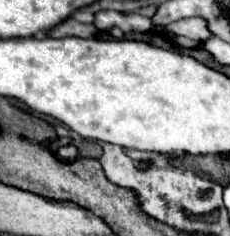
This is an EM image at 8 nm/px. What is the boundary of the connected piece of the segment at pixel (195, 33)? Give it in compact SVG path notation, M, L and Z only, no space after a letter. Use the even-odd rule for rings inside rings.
M185 18L179 22L173 22L169 26L169 32L175 36L185 36L197 42L205 42L209 38L213 38L211 30L207 30L207 22L203 22L203 18Z

